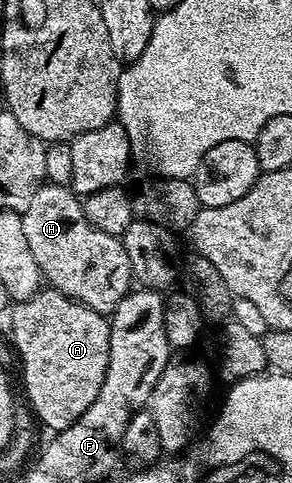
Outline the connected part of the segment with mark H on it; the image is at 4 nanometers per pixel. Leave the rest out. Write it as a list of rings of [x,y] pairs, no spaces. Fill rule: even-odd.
[[[46,183],[35,195],[25,200],[21,208],[24,238],[36,265],[40,265],[43,280],[53,290],[64,293],[77,303],[88,305],[102,315],[109,316],[120,301],[135,286],[132,261],[124,253],[124,245],[117,235],[100,233],[84,217],[82,199],[70,190],[55,183]]]

